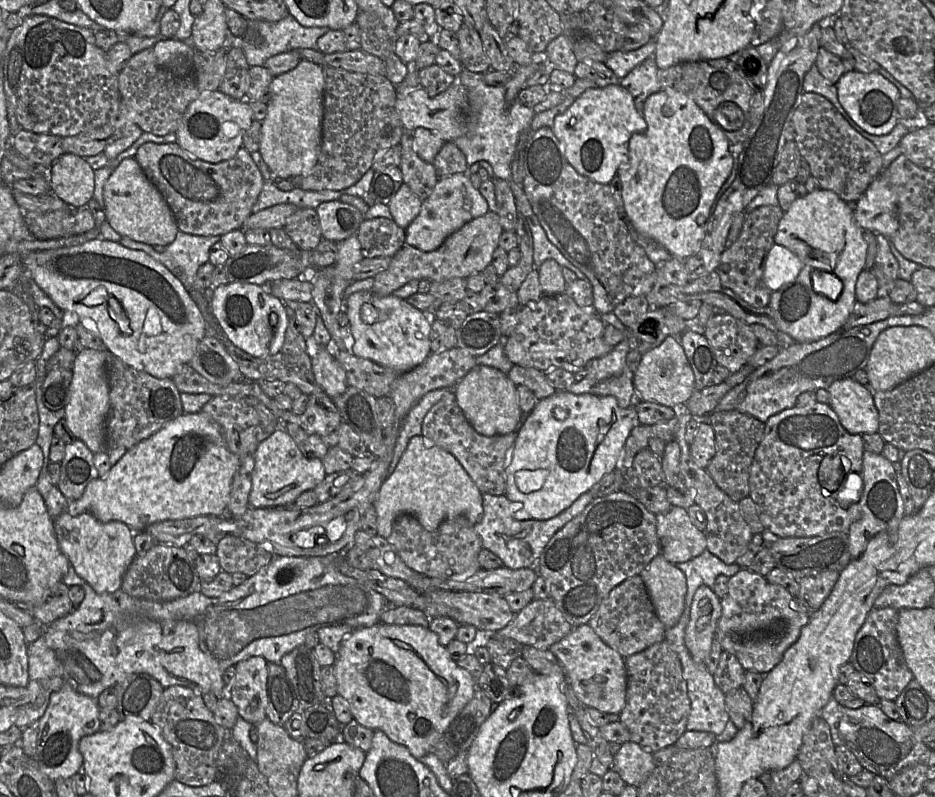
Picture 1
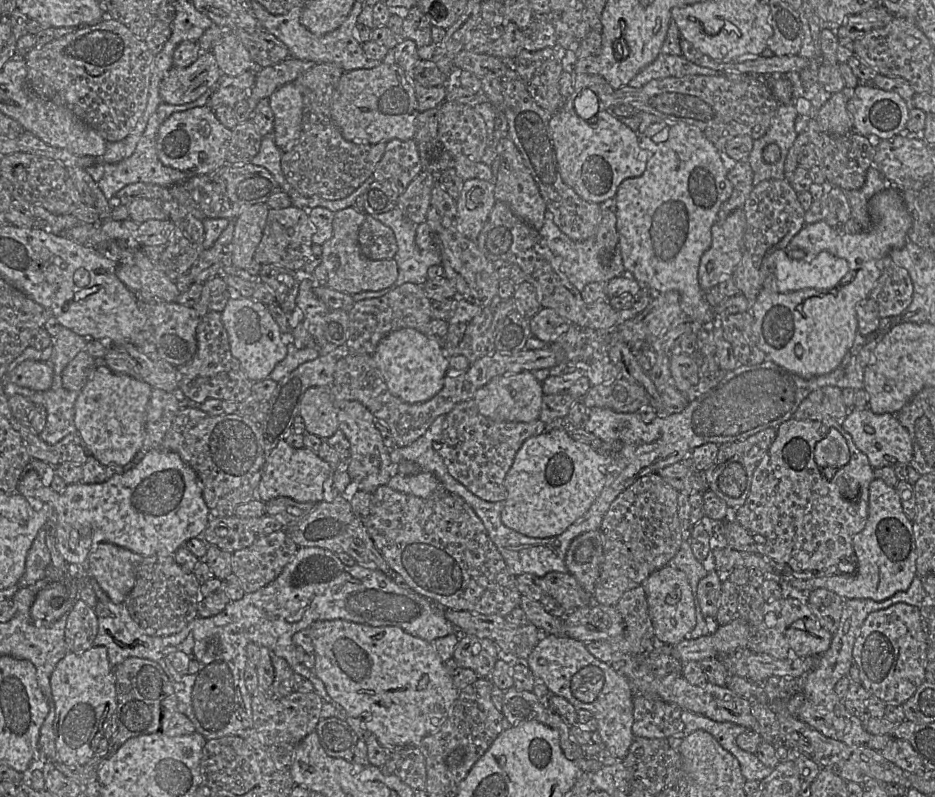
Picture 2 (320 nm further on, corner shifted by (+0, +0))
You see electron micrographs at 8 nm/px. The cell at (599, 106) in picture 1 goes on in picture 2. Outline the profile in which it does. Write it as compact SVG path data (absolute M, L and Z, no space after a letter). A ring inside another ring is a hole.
M576 89L570 96L564 97L561 106L552 112L549 128L563 180L585 197L597 202L604 202L615 196L618 186L624 180L642 174L647 165L647 152L641 142L640 131L625 123L607 108L601 107L601 101L599 115L593 118L593 121L582 119L575 112L574 107L576 98L582 92L582 89Z

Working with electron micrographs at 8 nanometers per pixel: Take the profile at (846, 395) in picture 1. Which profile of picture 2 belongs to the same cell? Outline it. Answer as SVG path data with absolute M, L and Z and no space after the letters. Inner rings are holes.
M851 407L846 410L840 424L855 446L867 457L872 467L907 466L910 457L910 438L895 413L875 413L869 408Z

